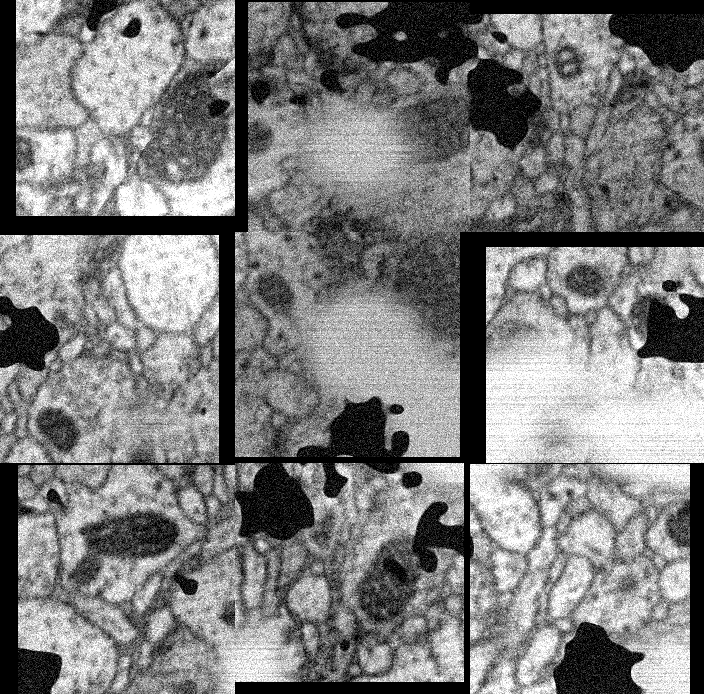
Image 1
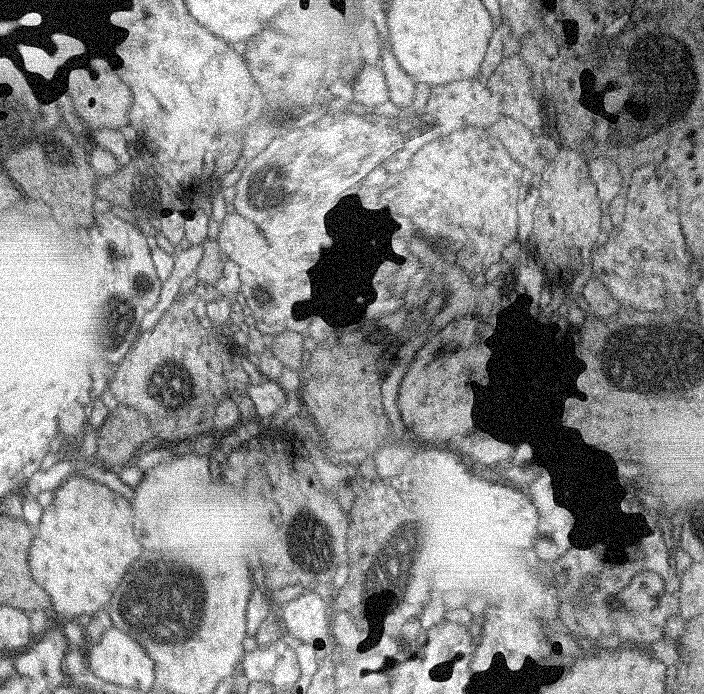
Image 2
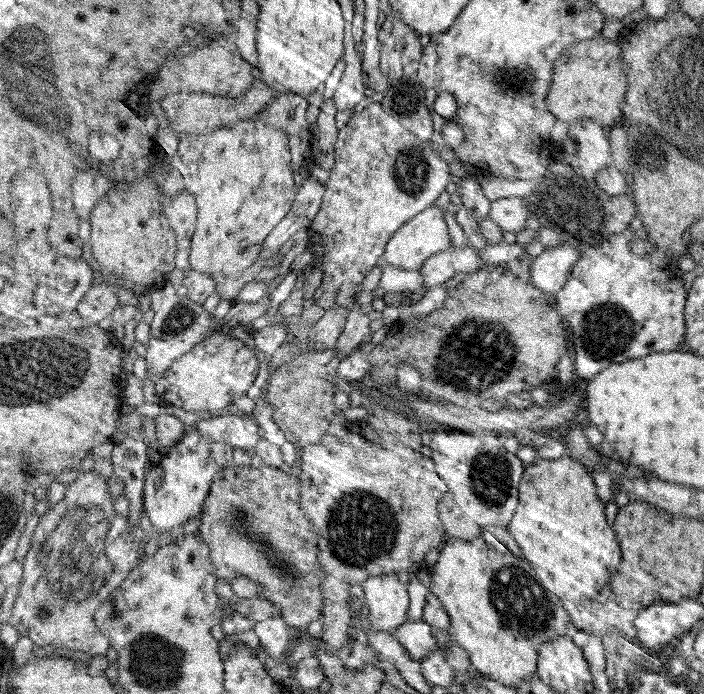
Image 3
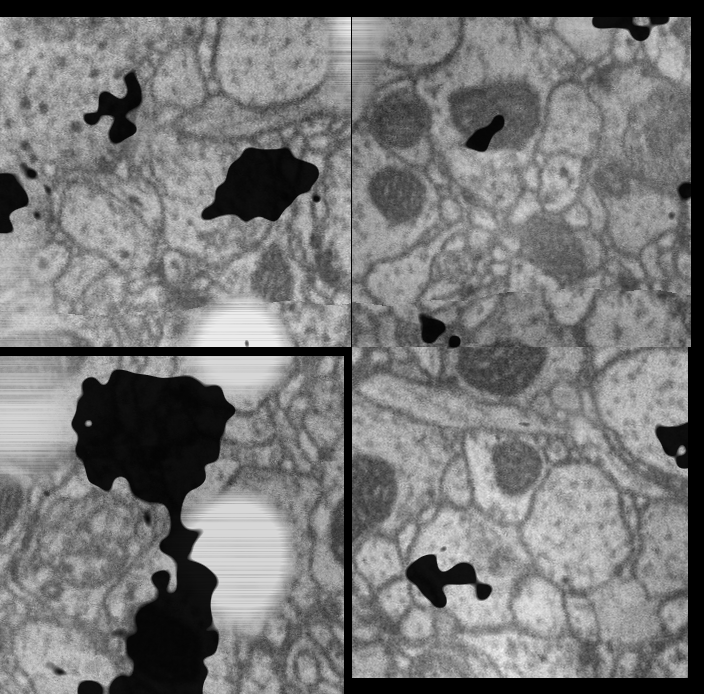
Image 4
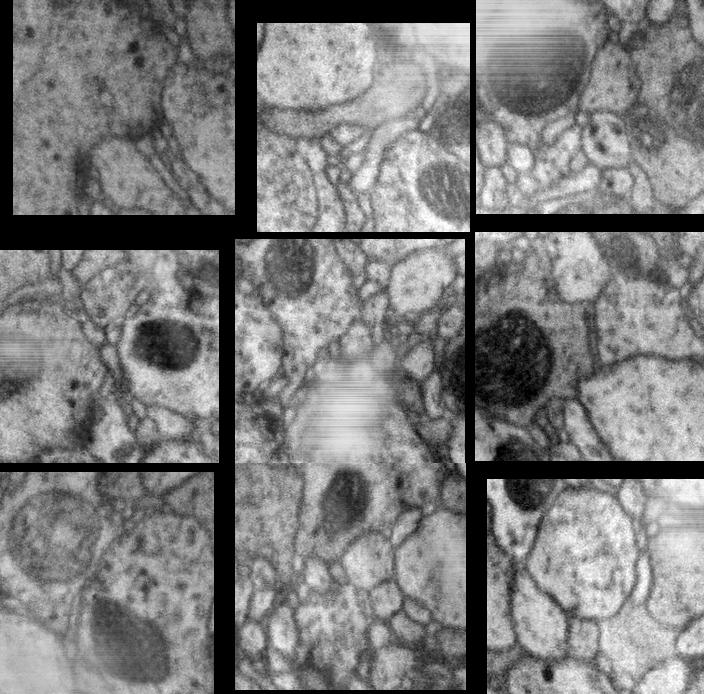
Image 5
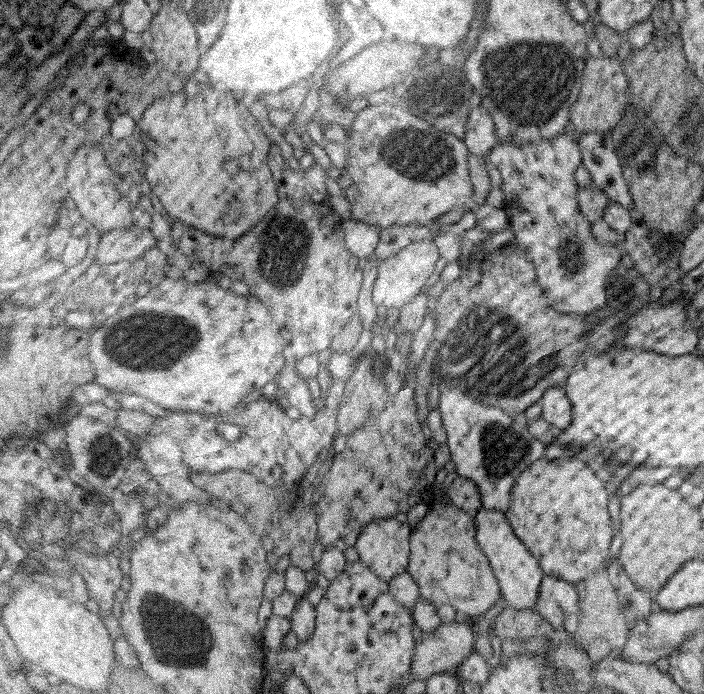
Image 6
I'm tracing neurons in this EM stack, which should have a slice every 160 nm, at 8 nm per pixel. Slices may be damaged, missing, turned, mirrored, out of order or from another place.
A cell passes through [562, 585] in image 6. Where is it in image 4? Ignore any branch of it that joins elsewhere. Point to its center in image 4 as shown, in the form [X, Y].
[584, 620]

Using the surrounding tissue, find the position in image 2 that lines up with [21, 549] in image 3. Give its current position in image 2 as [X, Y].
[681, 538]

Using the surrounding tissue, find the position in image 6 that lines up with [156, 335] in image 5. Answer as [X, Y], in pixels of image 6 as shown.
[153, 331]

